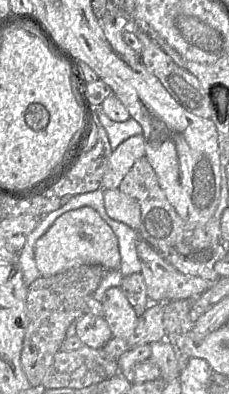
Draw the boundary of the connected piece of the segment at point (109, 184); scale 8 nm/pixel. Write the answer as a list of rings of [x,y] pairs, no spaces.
[[[143,135],[128,138],[114,149],[110,155],[107,169],[101,181],[101,188],[112,190],[118,188],[133,165],[145,155]]]

